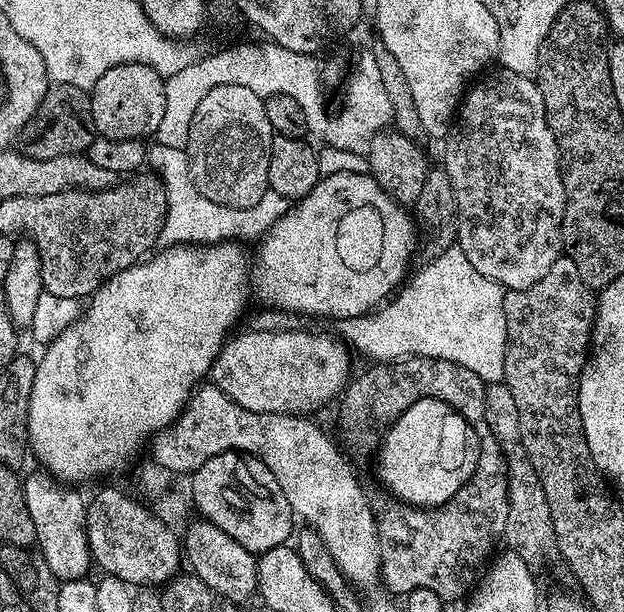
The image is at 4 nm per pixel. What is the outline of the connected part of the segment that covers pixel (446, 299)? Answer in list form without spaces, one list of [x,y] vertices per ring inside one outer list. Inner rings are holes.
[[[459,247],[435,254],[429,265],[413,272],[412,286],[401,288],[387,303],[363,317],[349,317],[341,320],[339,336],[353,350],[356,349],[372,363],[405,361],[407,357],[429,357],[435,361],[449,361],[472,371],[485,383],[500,383],[504,380],[504,360],[506,359],[506,315],[504,295],[506,290],[494,279],[486,279],[482,271],[476,270],[474,263],[466,259]]]

